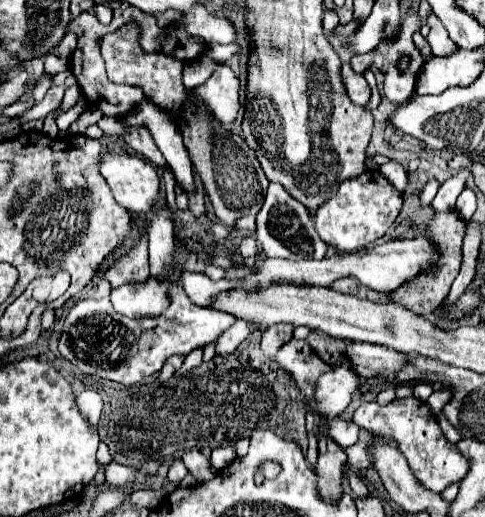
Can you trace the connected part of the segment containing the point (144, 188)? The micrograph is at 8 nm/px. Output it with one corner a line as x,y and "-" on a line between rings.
105,153
101,175
109,183
115,201
131,213
147,213
159,201
159,175
145,159

